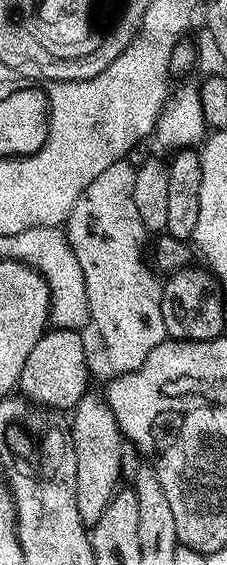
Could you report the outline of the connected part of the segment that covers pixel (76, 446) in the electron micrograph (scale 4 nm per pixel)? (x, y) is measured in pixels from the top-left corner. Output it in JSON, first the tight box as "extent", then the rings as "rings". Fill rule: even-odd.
{"extent":[69,393,125,525],"rings":[[[88,393],[81,397],[81,401],[70,412],[69,430],[73,441],[73,453],[77,453],[77,513],[81,515],[81,521],[84,525],[90,525],[101,518],[105,505],[109,505],[109,501],[115,496],[115,492],[120,486],[119,470],[123,467],[125,440],[119,431],[113,413],[109,409],[106,398],[102,394]]]}

